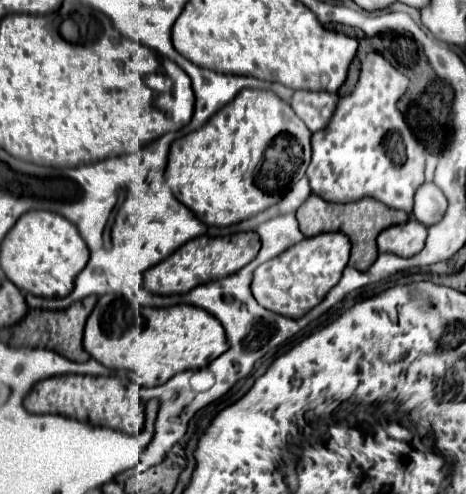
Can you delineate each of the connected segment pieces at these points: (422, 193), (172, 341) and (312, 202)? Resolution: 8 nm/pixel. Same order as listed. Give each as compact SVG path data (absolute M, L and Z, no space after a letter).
M424 183L414 197L414 215L416 219L430 227L434 223L438 223L442 219L442 215L446 213L446 197L444 193L434 185L434 183Z
M102 295L98 297L98 303L86 321L84 349L108 369L128 369L136 373L136 383L140 387L154 387L166 383L170 377L174 377L180 371L206 367L228 349L228 341L220 321L200 307L186 303L172 307L140 307L140 305L132 305L126 297Z
M310 195L298 207L296 219L300 223L300 231L304 233L304 237L314 237L314 235L326 233L326 231L340 231L340 233L344 233L350 239L350 243L352 243L350 267L354 267L358 271L366 271L378 259L378 249L376 249L378 233L384 231L386 227L406 223L408 221L408 213L390 209L384 203L376 201L376 199L360 199L360 201L354 201L354 203L338 205L338 203L322 201L322 199L318 199L318 195Z

